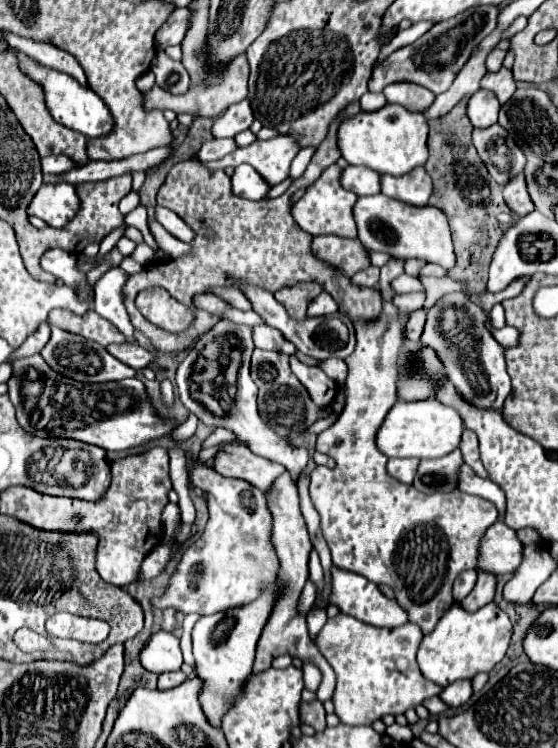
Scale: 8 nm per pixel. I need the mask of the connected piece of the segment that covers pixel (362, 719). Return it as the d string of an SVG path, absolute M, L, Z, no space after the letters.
M339 613L333 619L327 619L323 629L315 637L315 645L319 647L323 657L327 657L329 665L337 673L337 687L333 693L333 703L335 703L337 717L341 719L341 723L371 725L373 721L381 719L383 715L401 715L407 709L413 709L413 707L421 705L425 699L439 695L443 691L441 685L433 685L433 681L425 679L421 675L421 671L417 669L415 653L419 649L421 637L423 637L421 627L413 625L413 623L401 625L395 629L379 629L379 627L367 625L355 617L349 617L345 613Z

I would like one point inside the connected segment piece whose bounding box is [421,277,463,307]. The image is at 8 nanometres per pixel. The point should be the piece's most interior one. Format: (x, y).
(434, 288)

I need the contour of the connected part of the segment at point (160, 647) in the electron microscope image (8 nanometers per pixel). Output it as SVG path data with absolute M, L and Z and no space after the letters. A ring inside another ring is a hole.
M157 631L149 637L141 651L141 665L151 673L167 673L181 669L181 645L179 639L171 631Z

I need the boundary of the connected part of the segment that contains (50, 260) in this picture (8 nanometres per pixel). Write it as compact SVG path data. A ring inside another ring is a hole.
M51 249L43 255L41 267L61 279L65 285L69 285L77 293L77 297L93 305L93 287L89 287L85 273L77 269L77 257L73 253L65 253L63 249Z

